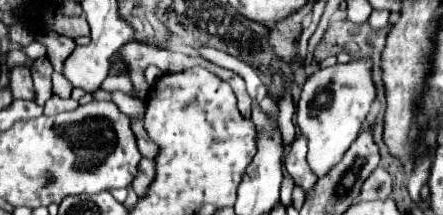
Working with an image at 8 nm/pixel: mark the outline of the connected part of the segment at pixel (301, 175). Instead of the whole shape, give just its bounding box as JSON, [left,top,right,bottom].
[285,135,317,193]

